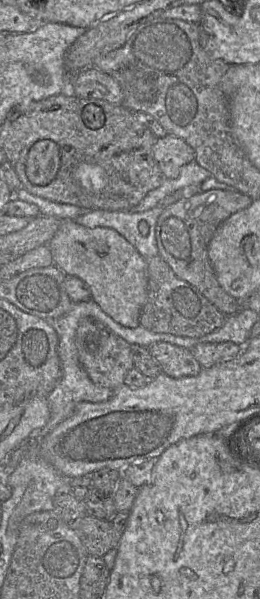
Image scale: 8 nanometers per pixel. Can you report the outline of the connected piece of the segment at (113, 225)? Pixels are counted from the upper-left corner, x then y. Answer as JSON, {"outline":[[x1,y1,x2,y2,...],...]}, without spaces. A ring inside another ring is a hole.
{"outline":[[158,205,142,212,88,210,75,221,85,227,114,229,146,259,159,255,155,229,163,211]]}

